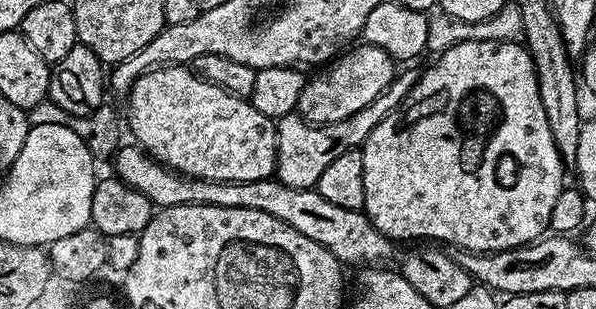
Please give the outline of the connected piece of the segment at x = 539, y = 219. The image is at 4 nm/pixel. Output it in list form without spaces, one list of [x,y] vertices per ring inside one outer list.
[[[463,41],[451,49],[440,52],[437,59],[422,75],[416,76],[414,85],[397,110],[393,111],[367,137],[364,147],[360,148],[363,157],[363,193],[365,194],[365,214],[388,239],[438,239],[441,243],[450,243],[453,249],[488,253],[506,251],[522,247],[525,243],[535,243],[546,234],[551,208],[555,206],[555,197],[563,190],[567,168],[559,157],[551,125],[547,125],[547,113],[543,113],[543,101],[539,97],[537,71],[533,68],[533,59],[520,42],[507,41]]]

